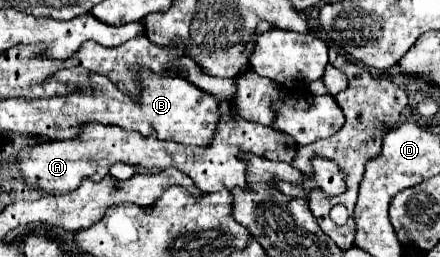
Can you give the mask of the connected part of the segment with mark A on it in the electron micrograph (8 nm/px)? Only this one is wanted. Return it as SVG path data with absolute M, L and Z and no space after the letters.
M188 57L182 59L182 67L184 71L188 71L186 79L190 83L194 83L202 91L208 91L220 99L222 119L220 119L220 129L216 131L212 145L192 147L192 145L180 145L174 141L160 141L154 137L144 137L136 131L126 131L120 127L86 125L76 139L50 141L50 143L40 143L36 147L24 149L16 163L16 167L24 173L24 181L48 191L50 195L62 195L80 187L82 179L92 179L92 181L104 179L114 163L128 163L128 165L140 165L146 169L160 169L160 171L168 167L176 167L178 171L186 173L194 181L194 185L202 189L204 193L216 193L216 191L232 189L232 187L248 187L246 163L242 159L246 153L272 159L272 161L286 161L286 163L290 163L296 157L298 143L288 133L280 133L260 123L240 119L240 115L236 113L236 103L234 103L236 101L234 79L220 79L220 77L210 77L206 73L200 73L196 63Z

